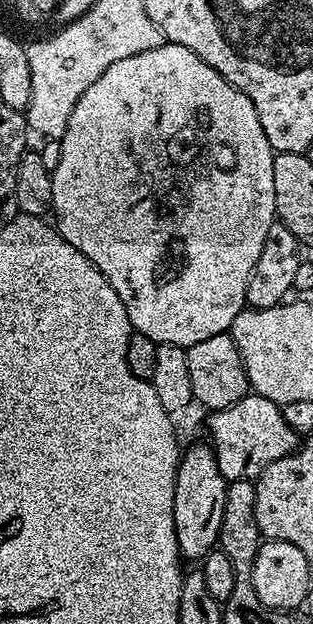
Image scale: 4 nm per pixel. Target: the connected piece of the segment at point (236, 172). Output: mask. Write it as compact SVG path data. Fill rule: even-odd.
M164 41L163 45L149 52L137 52L137 56L125 56L125 60L109 64L109 68L105 68L105 72L101 72L101 76L97 76L89 88L85 88L85 96L77 100L61 139L61 160L57 168L51 171L51 210L55 214L53 225L59 235L77 248L77 252L93 260L105 280L113 284L113 292L121 296L121 304L125 304L125 312L129 312L134 333L149 336L149 340L161 346L173 344L186 348L201 344L201 340L209 340L209 336L228 333L233 320L237 320L247 306L249 276L253 276L261 248L265 248L269 228L277 221L273 196L275 155L269 140L265 140L265 128L261 128L257 108L253 108L249 96L233 88L233 84L229 84L221 72L209 68L209 64L205 64L197 52L189 52L189 48Z

